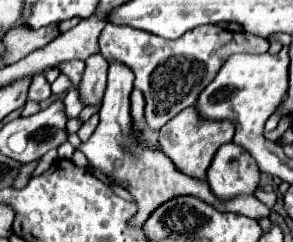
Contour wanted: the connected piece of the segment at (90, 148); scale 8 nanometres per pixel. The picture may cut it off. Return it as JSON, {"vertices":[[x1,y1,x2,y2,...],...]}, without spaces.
{"vertices":[[110,60,108,88,106,88,104,102,100,108,100,124,98,124,96,132,90,136,90,140,78,146,78,150,88,158,88,162,92,166,100,168,104,174,108,174,114,180,128,182,128,192,134,196,134,200,138,204,138,214,130,222,132,226,142,226,148,220,148,214,152,214,152,210,156,210,156,206,168,202,168,198,178,198,178,196,196,196,220,212,236,212,236,214,242,214,242,216,248,216,254,220,268,216,268,212,270,212,268,206,248,194,240,196,240,198,232,198,232,202,220,202,220,198,212,198,212,190,206,180,198,180,198,178,192,178,192,176,186,176,184,172,180,172,174,166,174,162,162,154,162,150,140,148,138,158,132,158,130,154,126,154,122,148,124,144,138,146,138,142,134,138,132,118,130,118,130,92,134,88,132,82,134,82,132,70,128,70,128,66,124,66,122,62]]}

